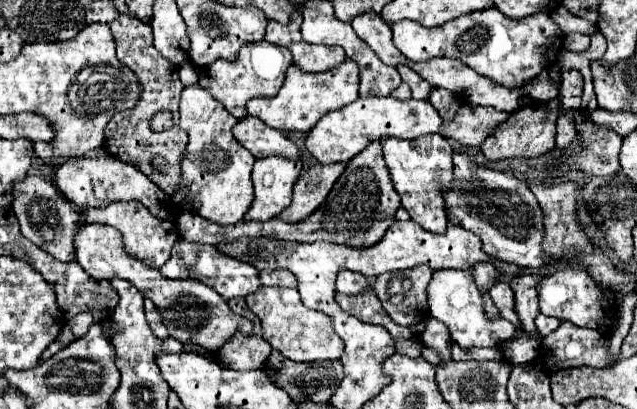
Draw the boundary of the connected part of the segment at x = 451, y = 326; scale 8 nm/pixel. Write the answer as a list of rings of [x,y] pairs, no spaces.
[[[441,269],[433,273],[431,285],[427,287],[429,297],[429,315],[439,319],[447,325],[453,343],[459,347],[495,347],[501,345],[517,335],[517,327],[509,321],[497,317],[487,319],[487,313],[483,311],[483,293],[475,287],[475,281],[471,279],[469,271],[455,271],[455,269]]]

